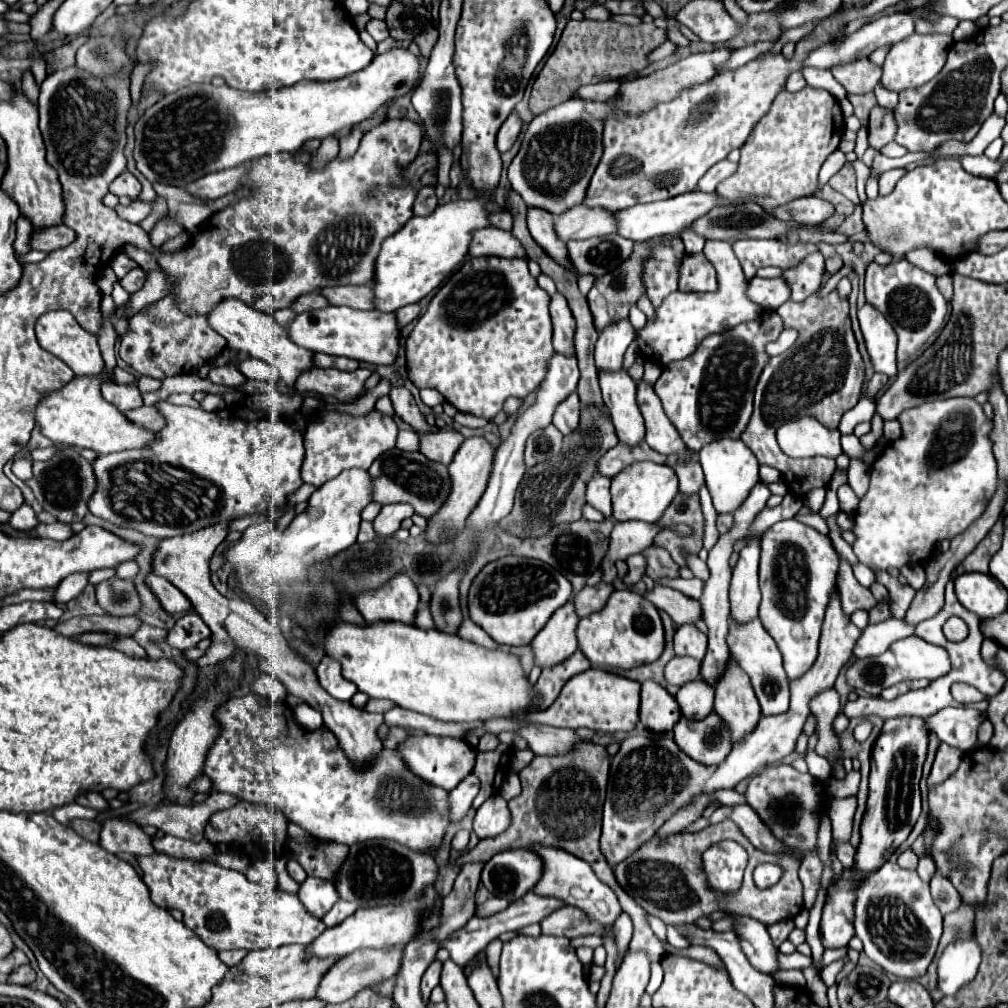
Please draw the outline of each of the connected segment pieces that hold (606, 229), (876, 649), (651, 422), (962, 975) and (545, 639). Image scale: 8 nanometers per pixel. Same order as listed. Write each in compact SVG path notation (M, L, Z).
M575 205L555 217L555 233L559 241L567 243L569 239L591 239L615 233L613 213L599 207Z
M885 619L877 625L869 625L863 629L859 641L855 643L853 655L855 657L869 657L869 655L879 655L883 649L887 649L893 641L913 635L915 625L907 625L903 619Z
M639 381L637 401L639 401L639 409L643 413L645 427L647 427L647 437L645 437L647 445L661 455L667 455L667 457L675 455L679 463L693 461L693 453L689 453L687 445L683 445L679 431L671 425L671 421L667 421L667 415L663 413L661 401L655 395L653 387L643 385L643 381Z
M975 939L951 943L939 959L937 987L945 997L955 995L977 973L981 963L981 949Z
M565 603L549 621L547 625L535 635L531 641L533 661L537 667L555 667L563 663L577 651L575 627L579 617L573 611L573 603Z

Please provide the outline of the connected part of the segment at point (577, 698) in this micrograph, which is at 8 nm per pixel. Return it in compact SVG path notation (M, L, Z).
M589 669L567 681L561 695L549 709L529 713L529 719L553 727L569 727L569 729L589 727L601 733L619 733L619 731L629 733L635 729L639 721L639 693L641 685L637 681L601 669Z

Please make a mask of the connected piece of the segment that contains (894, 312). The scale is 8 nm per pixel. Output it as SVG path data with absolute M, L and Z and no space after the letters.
M897 259L889 265L877 265L875 261L869 263L865 272L865 298L869 305L873 305L883 317L893 325L899 347L897 347L897 359L901 365L907 365L907 359L915 359L921 349L929 343L931 337L935 337L941 327L945 325L947 315L947 301L937 289L935 275L915 267L907 259Z

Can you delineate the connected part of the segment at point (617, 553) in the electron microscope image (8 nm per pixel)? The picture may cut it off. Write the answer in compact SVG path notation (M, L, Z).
M625 521L615 523L609 543L609 553L605 559L627 559L633 553L641 553L647 545L653 543L655 535L661 531L656 524L643 523L643 521Z

